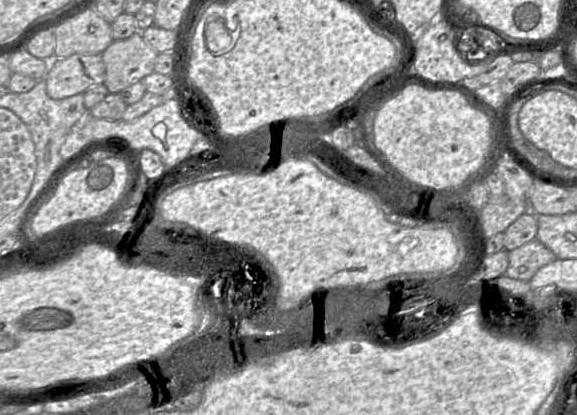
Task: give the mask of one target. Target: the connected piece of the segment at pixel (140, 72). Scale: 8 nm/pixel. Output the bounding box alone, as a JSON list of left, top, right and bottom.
[102,31,159,93]

